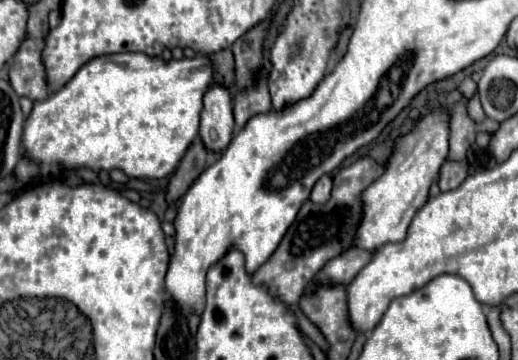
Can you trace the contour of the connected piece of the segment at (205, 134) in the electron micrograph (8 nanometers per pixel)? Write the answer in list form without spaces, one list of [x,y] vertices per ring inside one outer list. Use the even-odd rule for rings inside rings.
[[[212,85],[204,97],[204,111],[200,117],[200,139],[208,151],[220,153],[228,147],[234,135],[232,99],[228,89]]]

